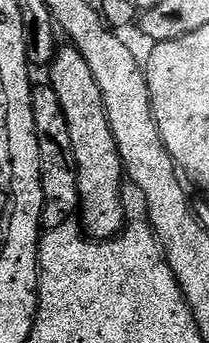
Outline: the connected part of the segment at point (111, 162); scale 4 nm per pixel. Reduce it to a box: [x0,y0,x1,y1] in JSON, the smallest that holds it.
[49,46,125,241]

